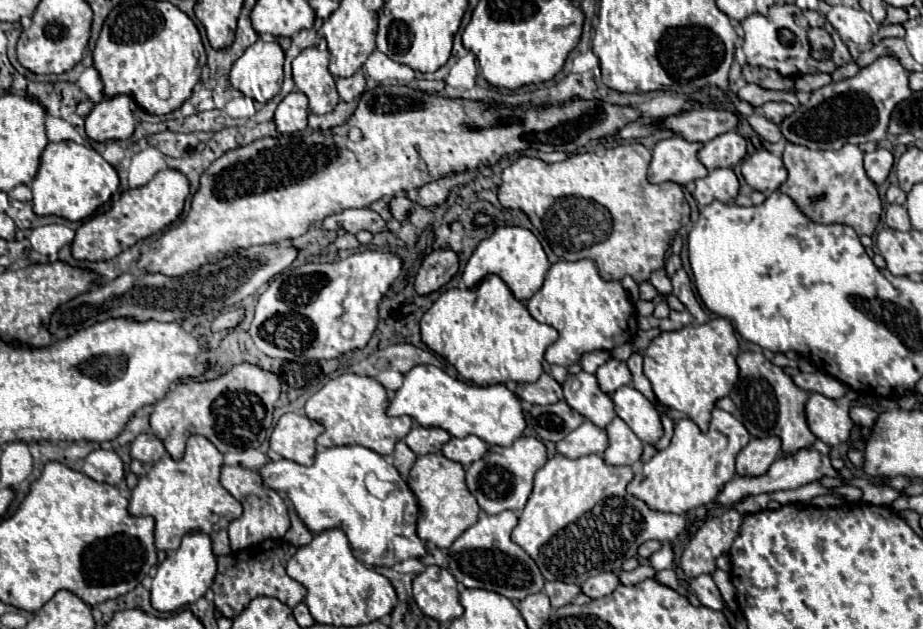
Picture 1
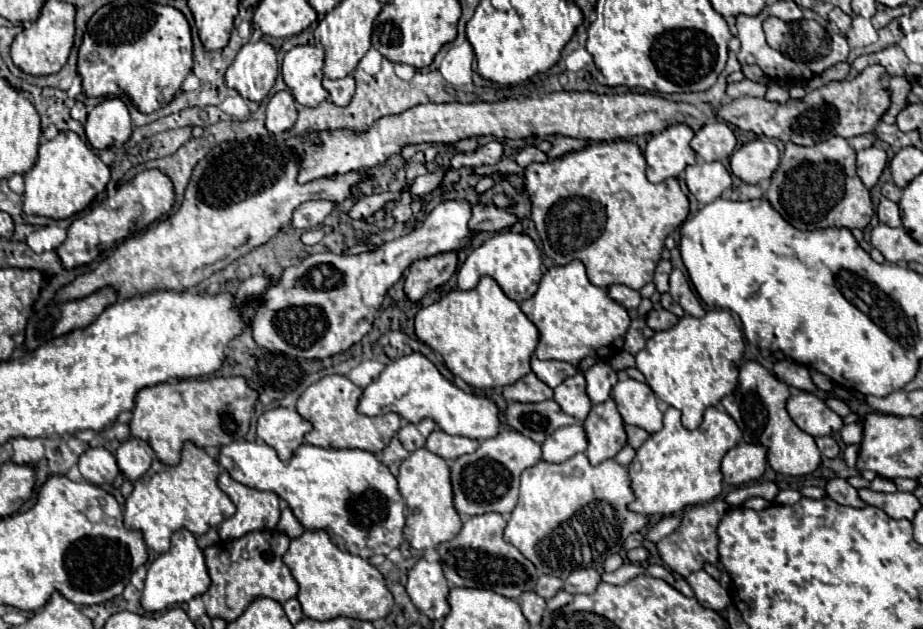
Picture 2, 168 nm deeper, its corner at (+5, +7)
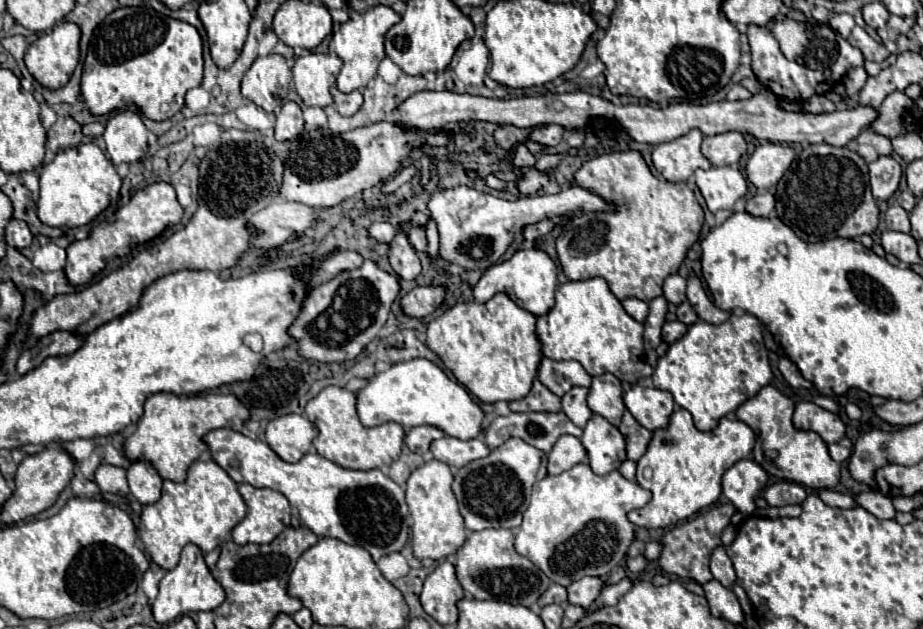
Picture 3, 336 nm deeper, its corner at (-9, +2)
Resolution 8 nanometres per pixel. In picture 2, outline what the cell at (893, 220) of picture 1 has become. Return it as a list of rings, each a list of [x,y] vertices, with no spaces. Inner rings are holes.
[[[882,197],[880,205],[878,205],[878,219],[880,219],[880,223],[886,223],[886,225],[890,225],[890,227],[900,227],[898,205],[892,203],[890,199]]]

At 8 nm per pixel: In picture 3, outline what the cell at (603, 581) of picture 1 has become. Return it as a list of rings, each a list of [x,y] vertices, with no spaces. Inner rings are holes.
[[[598,576],[580,578],[578,582],[572,582],[568,586],[568,602],[578,604],[582,608],[588,608],[598,598],[598,594],[602,592],[604,586],[606,586],[604,580]]]

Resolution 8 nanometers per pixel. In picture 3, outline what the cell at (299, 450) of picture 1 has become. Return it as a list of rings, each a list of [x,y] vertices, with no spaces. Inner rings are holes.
[[[286,414],[268,422],[266,442],[286,462],[298,462],[318,436],[318,428],[302,414]]]

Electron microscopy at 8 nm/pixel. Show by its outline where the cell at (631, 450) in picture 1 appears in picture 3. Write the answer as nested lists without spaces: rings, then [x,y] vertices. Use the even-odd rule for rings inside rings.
[[[594,414],[588,420],[580,440],[588,450],[588,460],[596,474],[618,470],[626,460],[626,438],[600,414]]]

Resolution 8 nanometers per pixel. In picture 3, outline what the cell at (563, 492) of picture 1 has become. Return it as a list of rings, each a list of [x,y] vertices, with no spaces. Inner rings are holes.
[[[586,462],[576,464],[574,468],[558,474],[546,476],[534,484],[532,502],[524,514],[524,522],[516,534],[516,550],[518,554],[530,558],[552,582],[562,586],[570,586],[574,580],[582,576],[600,576],[606,578],[610,570],[626,558],[628,546],[634,540],[634,524],[628,520],[628,512],[634,508],[642,508],[652,498],[650,490],[642,488],[638,482],[626,480],[618,470],[598,476],[590,470]]]

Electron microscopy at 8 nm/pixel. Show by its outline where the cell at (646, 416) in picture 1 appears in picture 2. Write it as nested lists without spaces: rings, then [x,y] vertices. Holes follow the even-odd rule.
[[[624,377],[614,385],[612,393],[624,423],[642,427],[648,433],[662,429],[662,411],[658,407],[658,399],[646,383]]]

